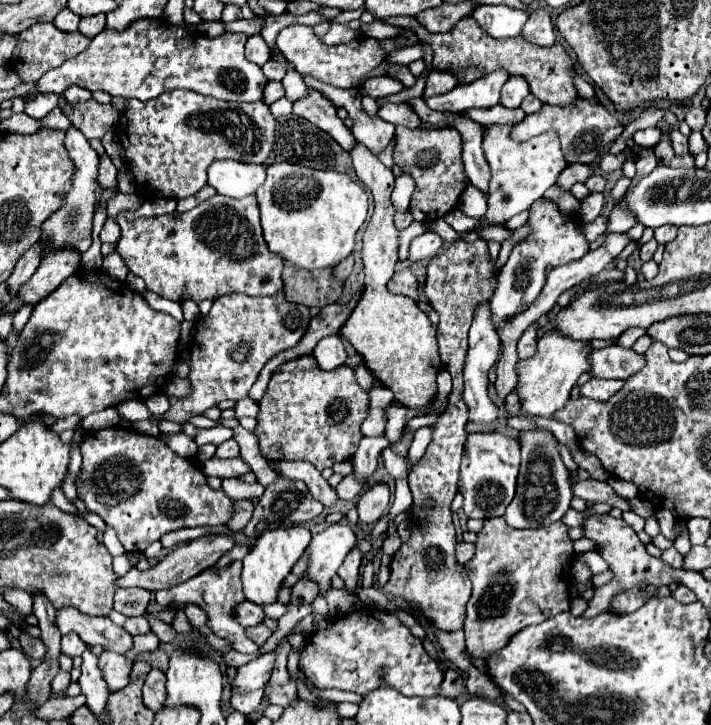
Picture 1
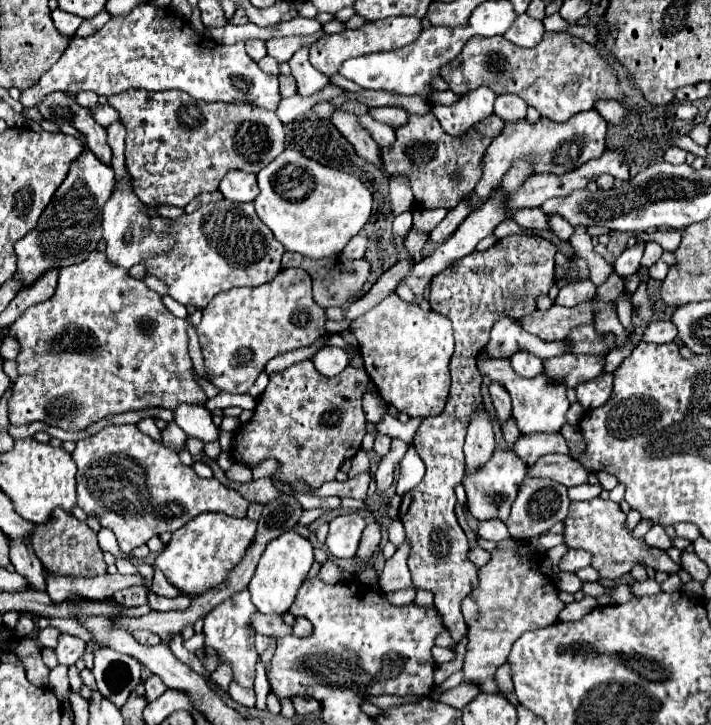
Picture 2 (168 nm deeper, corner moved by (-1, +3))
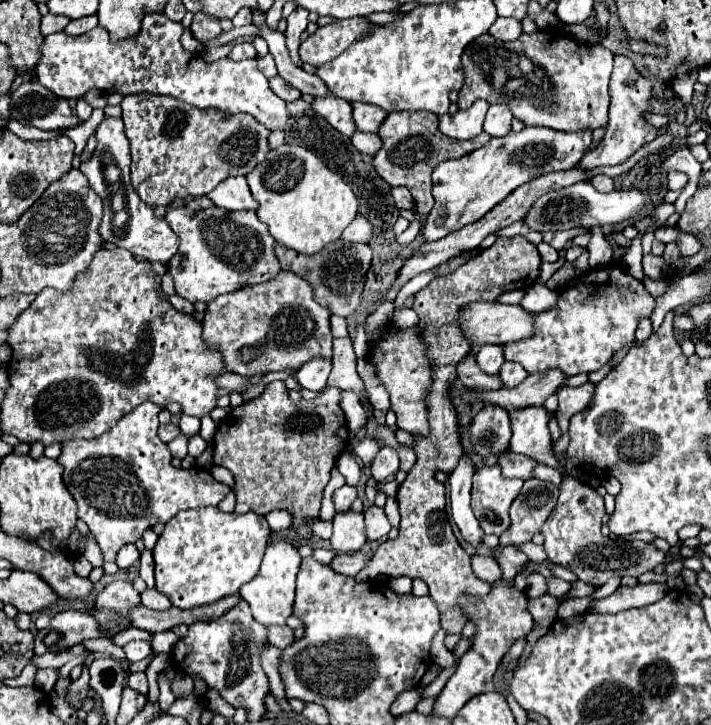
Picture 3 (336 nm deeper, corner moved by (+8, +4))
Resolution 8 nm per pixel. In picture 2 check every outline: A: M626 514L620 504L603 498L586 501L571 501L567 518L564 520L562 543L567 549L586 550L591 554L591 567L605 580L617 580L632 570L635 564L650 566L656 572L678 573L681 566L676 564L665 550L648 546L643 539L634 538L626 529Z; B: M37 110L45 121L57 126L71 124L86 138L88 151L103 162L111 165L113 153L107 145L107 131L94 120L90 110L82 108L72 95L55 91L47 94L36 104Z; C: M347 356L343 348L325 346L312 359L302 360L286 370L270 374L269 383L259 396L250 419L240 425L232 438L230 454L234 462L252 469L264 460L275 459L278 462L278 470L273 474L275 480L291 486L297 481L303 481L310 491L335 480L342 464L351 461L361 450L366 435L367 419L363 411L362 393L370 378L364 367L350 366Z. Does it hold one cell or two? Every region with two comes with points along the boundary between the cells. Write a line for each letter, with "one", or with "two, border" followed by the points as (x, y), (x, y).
A: one
B: one
C: two, border (312, 359), (314, 369), (325, 377), (332, 377), (348, 365)

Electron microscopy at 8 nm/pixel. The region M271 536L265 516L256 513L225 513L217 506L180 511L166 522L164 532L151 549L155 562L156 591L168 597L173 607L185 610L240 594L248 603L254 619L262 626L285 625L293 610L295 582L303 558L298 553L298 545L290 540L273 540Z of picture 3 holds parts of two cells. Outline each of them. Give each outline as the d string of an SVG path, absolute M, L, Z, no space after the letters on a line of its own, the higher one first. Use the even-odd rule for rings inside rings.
M217 506L180 511L176 517L166 522L164 532L158 538L154 549L151 549L155 562L156 591L168 597L173 607L185 610L239 594L240 587L259 573L271 536L265 516L256 513L225 513Z
M271 539L265 549L259 573L240 587L240 597L248 603L252 616L262 626L285 625L287 617L291 616L295 600L295 582L302 559L298 553L298 545L292 544L290 540Z

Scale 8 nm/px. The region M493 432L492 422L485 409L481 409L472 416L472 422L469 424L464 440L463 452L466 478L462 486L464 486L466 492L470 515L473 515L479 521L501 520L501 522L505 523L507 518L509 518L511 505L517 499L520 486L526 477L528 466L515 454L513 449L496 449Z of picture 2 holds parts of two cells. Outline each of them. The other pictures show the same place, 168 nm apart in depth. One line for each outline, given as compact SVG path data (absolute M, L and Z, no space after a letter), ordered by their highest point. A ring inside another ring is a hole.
M485 409L472 416L463 448L466 476L478 472L486 462L490 462L496 450L493 432L492 422Z
M513 449L494 450L490 462L486 462L478 472L466 476L462 483L466 492L469 514L479 521L501 520L505 523L509 518L511 505L517 499L520 486L526 477L527 467Z

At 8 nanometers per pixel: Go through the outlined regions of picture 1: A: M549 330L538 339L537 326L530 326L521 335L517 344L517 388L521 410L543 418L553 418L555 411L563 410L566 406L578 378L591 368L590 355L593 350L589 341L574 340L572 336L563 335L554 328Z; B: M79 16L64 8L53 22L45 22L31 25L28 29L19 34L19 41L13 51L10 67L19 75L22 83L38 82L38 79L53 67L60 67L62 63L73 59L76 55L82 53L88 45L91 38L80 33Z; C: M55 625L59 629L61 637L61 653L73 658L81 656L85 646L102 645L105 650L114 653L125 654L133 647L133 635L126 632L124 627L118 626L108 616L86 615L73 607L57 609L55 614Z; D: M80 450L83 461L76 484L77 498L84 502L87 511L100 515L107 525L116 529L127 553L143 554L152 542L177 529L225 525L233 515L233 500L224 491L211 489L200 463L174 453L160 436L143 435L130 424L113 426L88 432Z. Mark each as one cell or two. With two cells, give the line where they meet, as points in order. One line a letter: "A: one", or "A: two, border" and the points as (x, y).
A: two, border (538, 339), (535, 352), (531, 356), (519, 360)
B: two, border (53, 22), (61, 30), (68, 32), (78, 31)
C: two, border (62, 635), (74, 632), (86, 644)
D: one

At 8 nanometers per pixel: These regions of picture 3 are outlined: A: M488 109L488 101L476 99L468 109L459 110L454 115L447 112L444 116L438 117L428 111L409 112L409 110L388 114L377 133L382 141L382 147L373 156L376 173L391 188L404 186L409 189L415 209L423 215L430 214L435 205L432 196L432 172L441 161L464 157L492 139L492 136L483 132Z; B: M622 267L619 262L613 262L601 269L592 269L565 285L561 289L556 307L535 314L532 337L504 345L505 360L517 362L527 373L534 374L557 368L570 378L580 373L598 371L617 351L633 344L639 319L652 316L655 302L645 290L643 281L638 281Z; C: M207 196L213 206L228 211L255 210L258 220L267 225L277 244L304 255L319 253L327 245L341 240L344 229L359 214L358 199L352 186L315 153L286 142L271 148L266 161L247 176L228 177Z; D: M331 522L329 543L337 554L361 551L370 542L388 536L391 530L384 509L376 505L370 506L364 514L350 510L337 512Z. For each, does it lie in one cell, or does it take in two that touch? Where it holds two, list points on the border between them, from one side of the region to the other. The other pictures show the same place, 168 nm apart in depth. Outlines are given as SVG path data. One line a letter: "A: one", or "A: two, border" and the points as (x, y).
A: two, border (438, 117), (436, 124), (438, 129), (453, 139), (472, 138), (483, 132)
B: one
C: two, border (247, 176), (246, 182), (251, 196), (256, 202), (256, 210)
D: two, border (364, 514), (364, 533), (368, 543)

